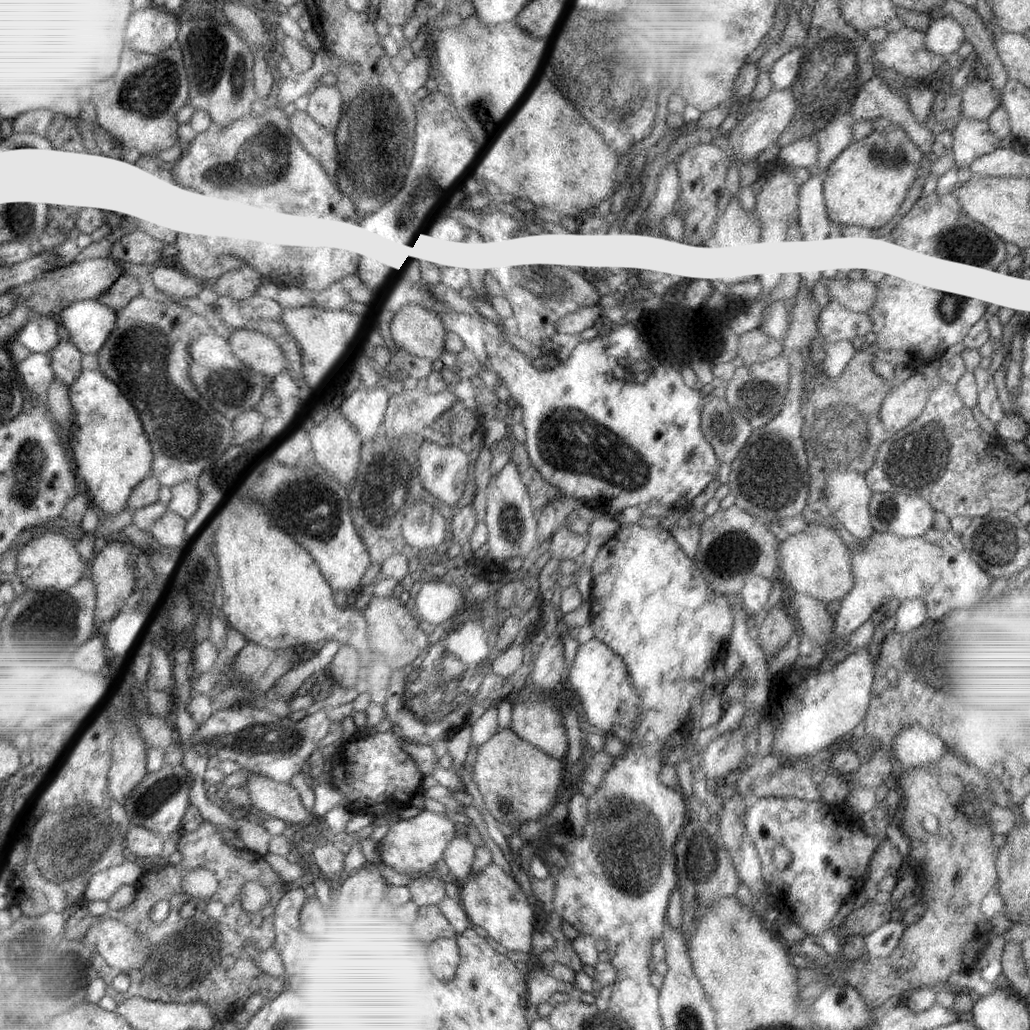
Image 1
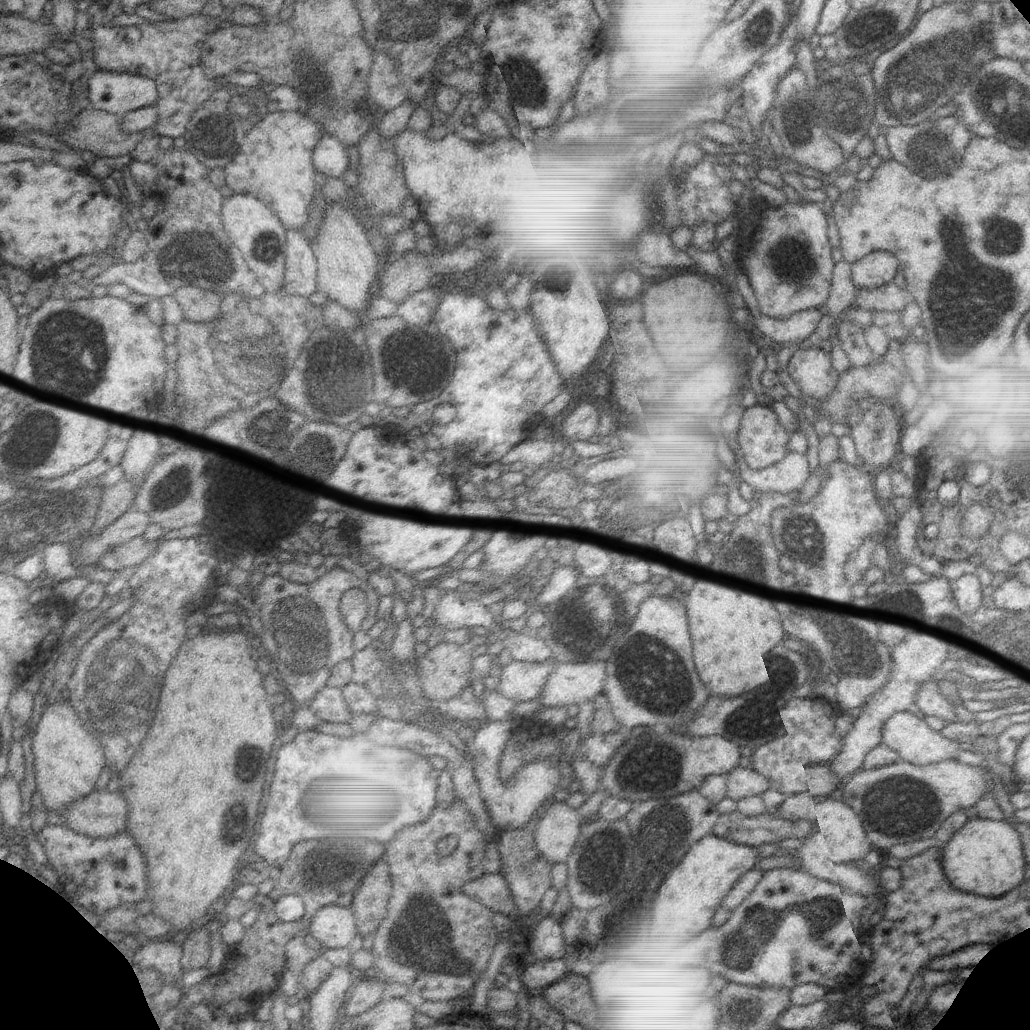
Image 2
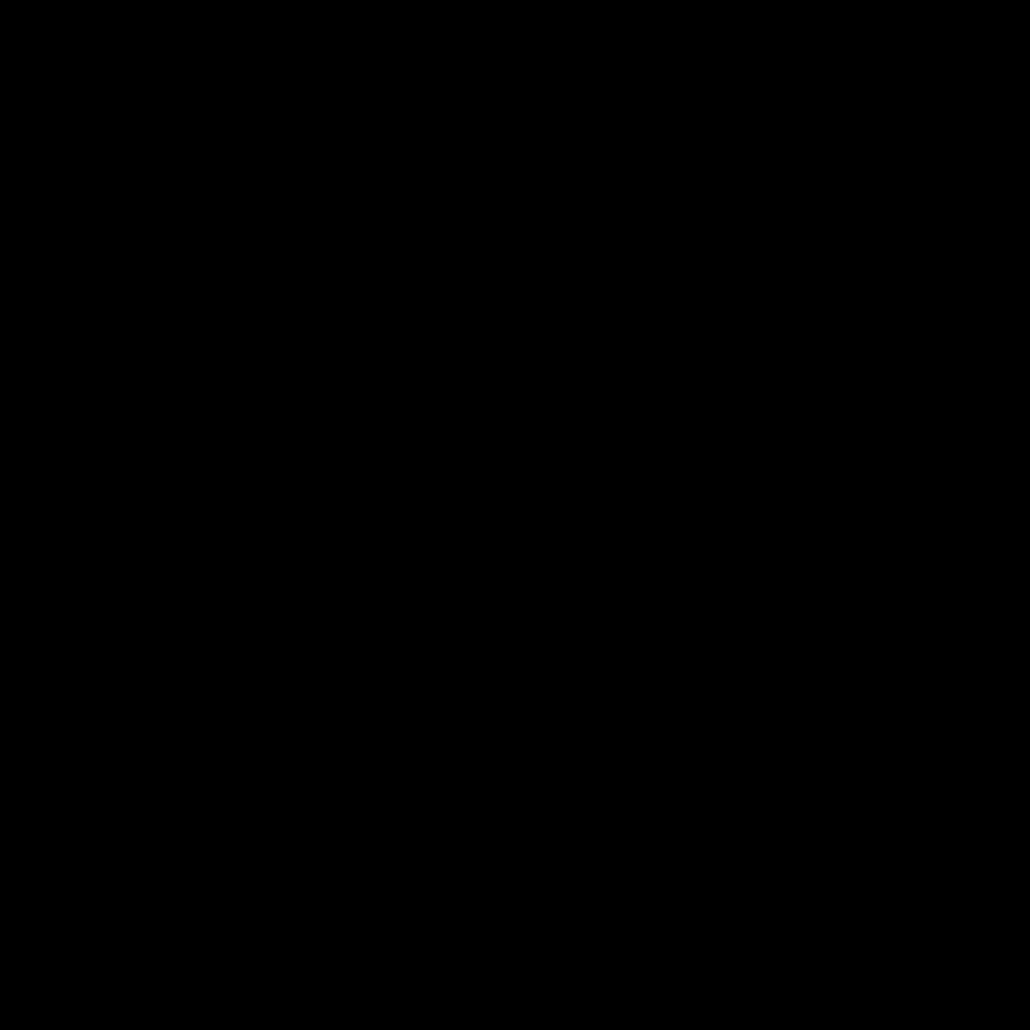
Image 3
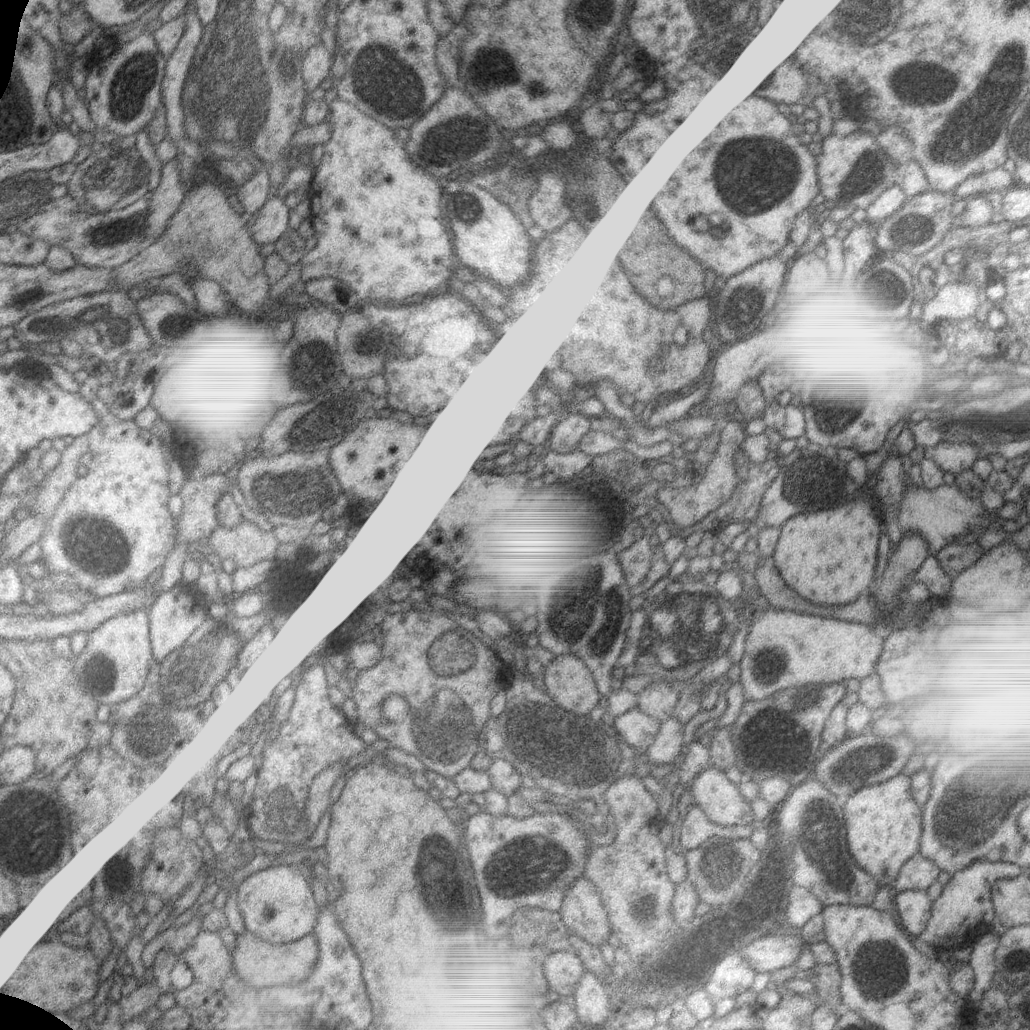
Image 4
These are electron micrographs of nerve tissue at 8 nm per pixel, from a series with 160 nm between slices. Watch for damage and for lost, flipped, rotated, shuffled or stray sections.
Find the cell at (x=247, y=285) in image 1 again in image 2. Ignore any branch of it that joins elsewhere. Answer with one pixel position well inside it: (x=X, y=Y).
(x=491, y=889)

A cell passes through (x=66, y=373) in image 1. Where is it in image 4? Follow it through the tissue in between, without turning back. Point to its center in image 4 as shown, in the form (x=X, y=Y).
(x=971, y=810)

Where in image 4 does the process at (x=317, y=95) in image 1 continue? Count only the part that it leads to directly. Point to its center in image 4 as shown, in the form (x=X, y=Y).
(x=561, y=970)

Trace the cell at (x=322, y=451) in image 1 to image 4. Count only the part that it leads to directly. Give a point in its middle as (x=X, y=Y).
(x=665, y=749)

